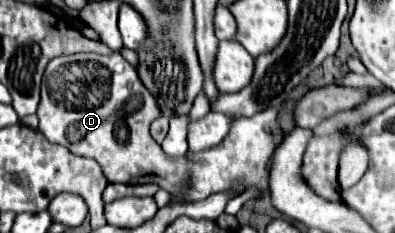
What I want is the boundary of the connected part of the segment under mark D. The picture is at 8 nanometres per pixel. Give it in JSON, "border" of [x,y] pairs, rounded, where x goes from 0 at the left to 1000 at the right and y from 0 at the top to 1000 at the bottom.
{"border":[[[316,202],[304,223],[281,236],[190,227],[129,253],[104,356],[104,442],[94,468],[99,562],[129,614],[170,631],[185,665],[241,682],[276,785],[397,785],[408,811],[484,871],[539,828],[570,828],[570,811],[590,811],[600,777],[620,777],[620,811],[651,803],[666,845],[681,785],[676,700],[716,597],[716,562],[696,511],[701,476],[671,468],[630,511],[610,502],[590,519],[590,554],[580,554],[570,605],[539,639],[473,657],[463,682],[428,674],[377,579],[377,536],[408,476],[392,416],[352,348],[342,305],[349,236]]]}

